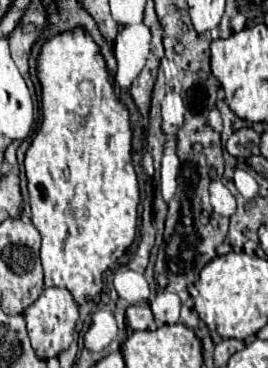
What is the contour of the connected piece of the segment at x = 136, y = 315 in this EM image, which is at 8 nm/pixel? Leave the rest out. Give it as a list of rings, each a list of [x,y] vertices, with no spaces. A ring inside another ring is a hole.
[[[148,303],[130,305],[126,309],[126,321],[134,331],[154,331],[156,329],[156,321],[154,321],[154,315]]]

